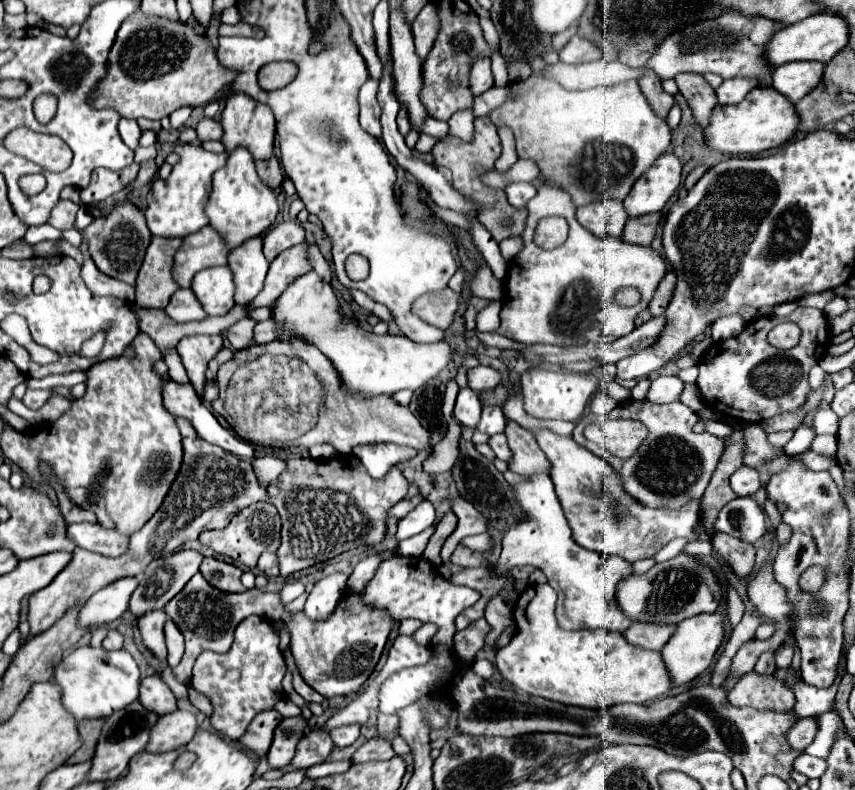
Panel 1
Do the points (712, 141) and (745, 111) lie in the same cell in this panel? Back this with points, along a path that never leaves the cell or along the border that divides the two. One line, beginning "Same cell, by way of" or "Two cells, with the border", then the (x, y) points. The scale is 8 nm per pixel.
Same cell, by way of (733, 130)

